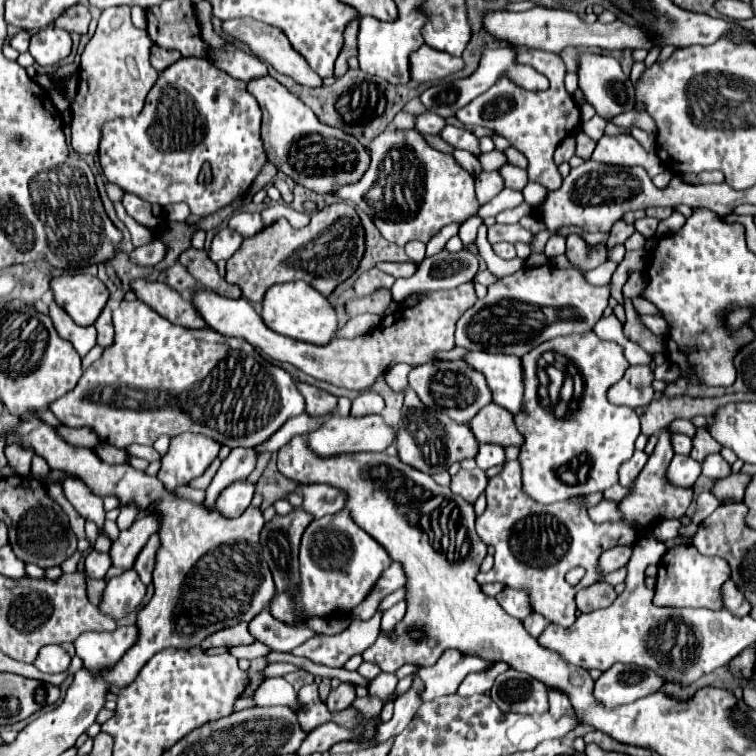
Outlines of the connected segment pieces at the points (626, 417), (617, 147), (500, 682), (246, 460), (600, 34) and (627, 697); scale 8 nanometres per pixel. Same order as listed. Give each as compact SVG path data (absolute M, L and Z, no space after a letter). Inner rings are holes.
M569 335L569 337L555 337L525 355L523 359L525 371L525 413L515 417L515 425L519 433L525 437L521 445L519 463L523 469L523 491L533 497L537 503L555 503L565 501L573 495L583 493L597 493L605 491L607 487L617 483L617 469L619 465L633 455L635 439L639 431L637 413L629 407L617 407L607 401L607 389L621 379L629 367L623 347L613 341L601 341L597 335ZM565 379L573 379L573 393L571 397L561 397L561 389Z
M619 133L619 135L603 135L597 141L597 147L591 155L593 161L607 163L607 165L623 165L623 167L635 167L641 165L645 171L655 177L665 167L661 165L661 159L653 157L649 151L645 151L631 135Z
M507 669L495 679L491 699L501 707L501 711L521 715L545 713L549 709L547 687L517 669Z
M233 449L229 453L229 457L221 463L217 475L213 477L211 485L205 489L205 499L203 499L203 507L213 509L217 497L221 495L223 489L227 489L231 483L237 481L245 481L247 475L255 469L255 461L257 455L253 455L253 449Z
M533 7L523 13L509 11L487 11L481 15L481 23L489 35L499 41L507 41L513 47L541 49L549 53L561 53L565 47L599 47L599 49L649 49L649 35L637 25L625 25L623 21L603 23L585 23L575 13L563 9L545 9Z
M615 663L595 681L593 697L607 709L633 703L641 697L655 693L665 681L657 679L653 671L645 671L637 665Z

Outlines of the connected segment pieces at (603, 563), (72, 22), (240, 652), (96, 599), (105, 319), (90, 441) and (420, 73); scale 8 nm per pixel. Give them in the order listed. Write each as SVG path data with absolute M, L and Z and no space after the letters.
M617 545L617 547L611 547L611 549L603 551L601 557L599 557L599 561L597 561L599 581L603 581L605 575L609 575L611 571L627 565L629 555L631 555L631 547L629 545Z
M71 5L65 9L63 15L59 15L53 25L59 27L59 29L65 29L69 33L79 33L79 35L85 35L87 33L87 27L89 27L89 21L91 21L91 13L87 7L83 5Z
M255 641L249 645L239 645L229 648L229 653L237 659L252 660L257 657L265 656L271 652L271 649L265 644Z
M85 574L85 579L87 581L87 595L89 601L94 605L98 605L102 599L106 582L104 580L91 579L87 574Z
M103 309L99 319L95 321L95 329L99 333L97 343L101 347L107 347L113 341L113 323L111 323L111 309Z
M65 425L57 427L57 433L73 447L89 447L93 449L95 445L99 445L99 439L95 439L95 435L87 429L69 429Z
M421 45L409 57L409 75L415 83L431 83L443 79L463 67L461 57L453 57L445 51L431 49L429 45Z

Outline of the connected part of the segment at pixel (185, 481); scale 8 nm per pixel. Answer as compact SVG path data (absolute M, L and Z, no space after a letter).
M177 435L171 439L169 451L161 457L161 469L157 479L163 481L167 491L179 485L189 485L193 479L201 477L209 463L219 453L219 443L205 439L205 435Z

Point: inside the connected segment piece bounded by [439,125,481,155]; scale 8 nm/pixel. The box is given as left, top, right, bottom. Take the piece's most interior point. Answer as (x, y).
(460, 138)

